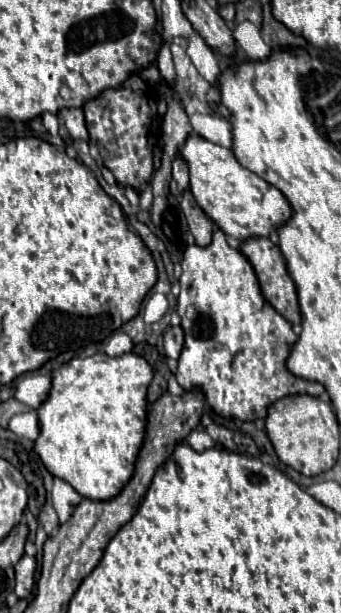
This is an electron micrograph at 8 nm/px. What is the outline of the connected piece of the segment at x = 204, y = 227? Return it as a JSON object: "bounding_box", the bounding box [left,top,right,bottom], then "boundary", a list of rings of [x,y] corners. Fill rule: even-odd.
{"bounding_box":[181,189,215,247],"boundary":[[[189,189],[183,191],[183,195],[181,195],[181,209],[183,209],[185,217],[187,217],[187,223],[189,223],[189,229],[191,229],[193,237],[195,237],[195,243],[201,245],[201,247],[209,245],[215,225],[203,213],[203,209],[197,205],[197,201],[195,201],[195,197],[193,197],[193,193]]]}

